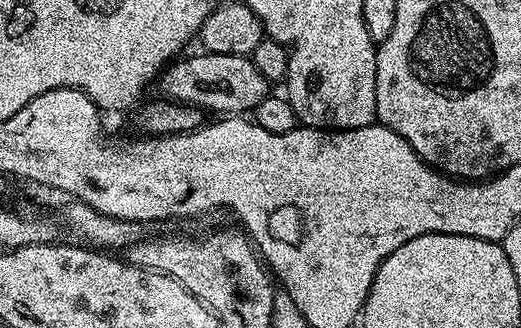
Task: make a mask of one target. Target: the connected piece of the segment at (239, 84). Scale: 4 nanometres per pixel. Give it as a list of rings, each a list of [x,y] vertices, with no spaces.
[[[221,53],[198,54],[176,58],[158,76],[157,87],[163,90],[160,92],[172,103],[187,103],[204,113],[219,111],[215,113],[223,117],[239,117],[254,112],[255,106],[269,94],[267,79],[257,73],[257,65],[253,65],[250,57]]]

